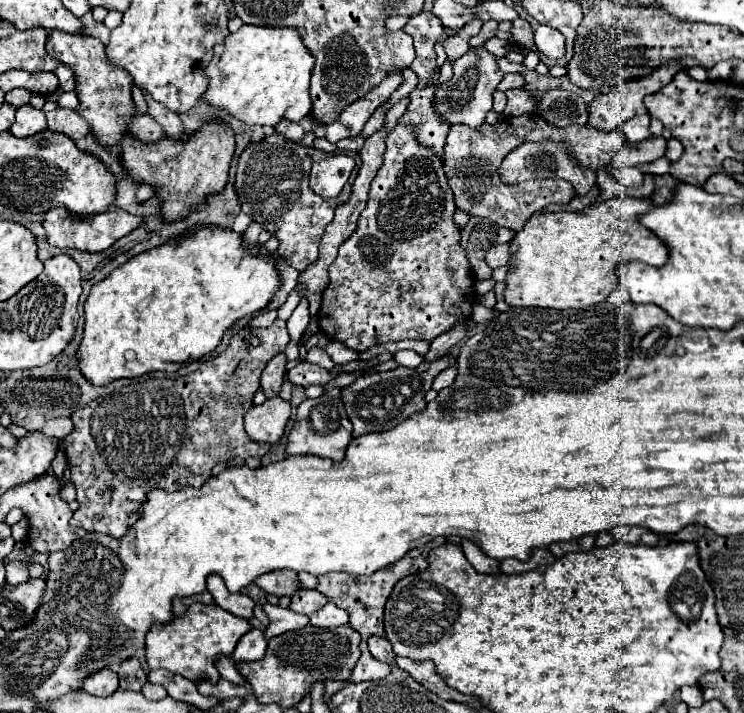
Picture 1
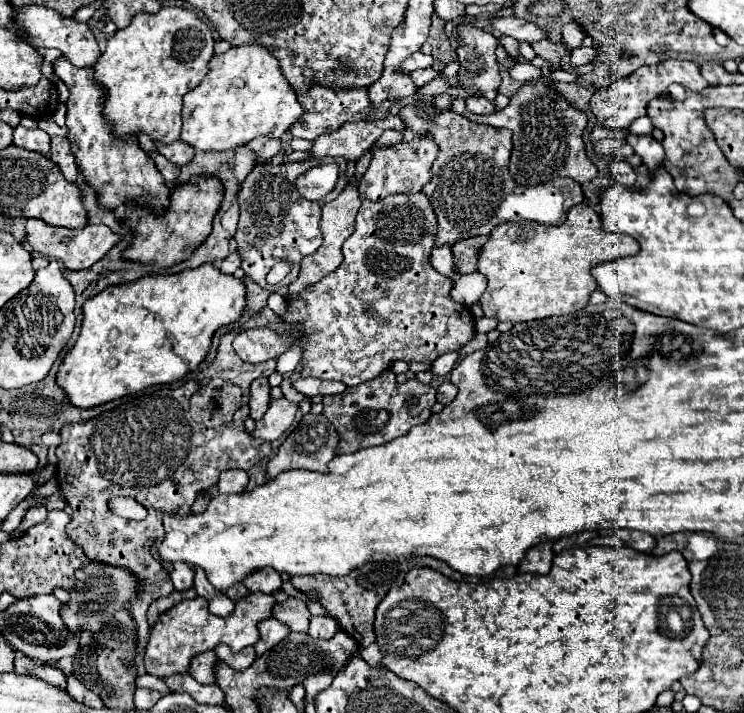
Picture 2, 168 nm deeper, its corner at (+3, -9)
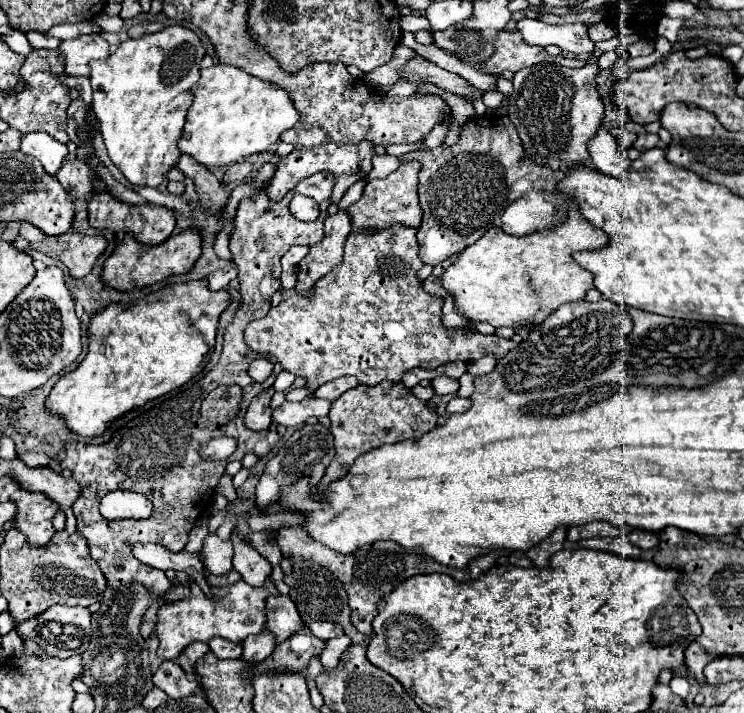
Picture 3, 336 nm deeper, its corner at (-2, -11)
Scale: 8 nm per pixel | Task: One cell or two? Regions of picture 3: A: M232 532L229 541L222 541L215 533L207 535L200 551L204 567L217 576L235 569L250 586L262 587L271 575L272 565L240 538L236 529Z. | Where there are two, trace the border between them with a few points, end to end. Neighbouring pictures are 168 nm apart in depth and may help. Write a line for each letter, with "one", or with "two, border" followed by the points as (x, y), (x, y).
A: two, border (230, 540), (233, 553), (231, 556), (232, 568)

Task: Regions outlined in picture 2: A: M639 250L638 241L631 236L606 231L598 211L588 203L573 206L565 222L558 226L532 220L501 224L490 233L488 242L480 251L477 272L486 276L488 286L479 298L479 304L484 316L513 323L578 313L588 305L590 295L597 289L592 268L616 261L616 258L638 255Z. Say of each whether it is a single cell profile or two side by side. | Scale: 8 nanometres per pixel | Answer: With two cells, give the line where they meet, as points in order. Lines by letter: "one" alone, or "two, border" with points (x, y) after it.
A: one

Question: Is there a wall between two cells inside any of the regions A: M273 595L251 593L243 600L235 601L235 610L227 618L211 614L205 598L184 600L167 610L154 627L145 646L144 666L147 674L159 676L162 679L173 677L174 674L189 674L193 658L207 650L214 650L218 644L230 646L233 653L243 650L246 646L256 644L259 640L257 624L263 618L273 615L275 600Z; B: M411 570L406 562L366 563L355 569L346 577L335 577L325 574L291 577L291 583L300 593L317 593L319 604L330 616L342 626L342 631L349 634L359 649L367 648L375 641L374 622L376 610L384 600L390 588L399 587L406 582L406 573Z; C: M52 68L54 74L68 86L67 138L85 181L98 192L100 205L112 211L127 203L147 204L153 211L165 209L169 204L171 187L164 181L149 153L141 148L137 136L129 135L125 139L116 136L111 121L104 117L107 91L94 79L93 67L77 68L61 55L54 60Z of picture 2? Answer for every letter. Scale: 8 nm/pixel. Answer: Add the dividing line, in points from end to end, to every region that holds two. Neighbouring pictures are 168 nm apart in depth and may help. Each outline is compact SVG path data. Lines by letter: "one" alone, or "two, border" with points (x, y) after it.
A: one
B: one
C: one

